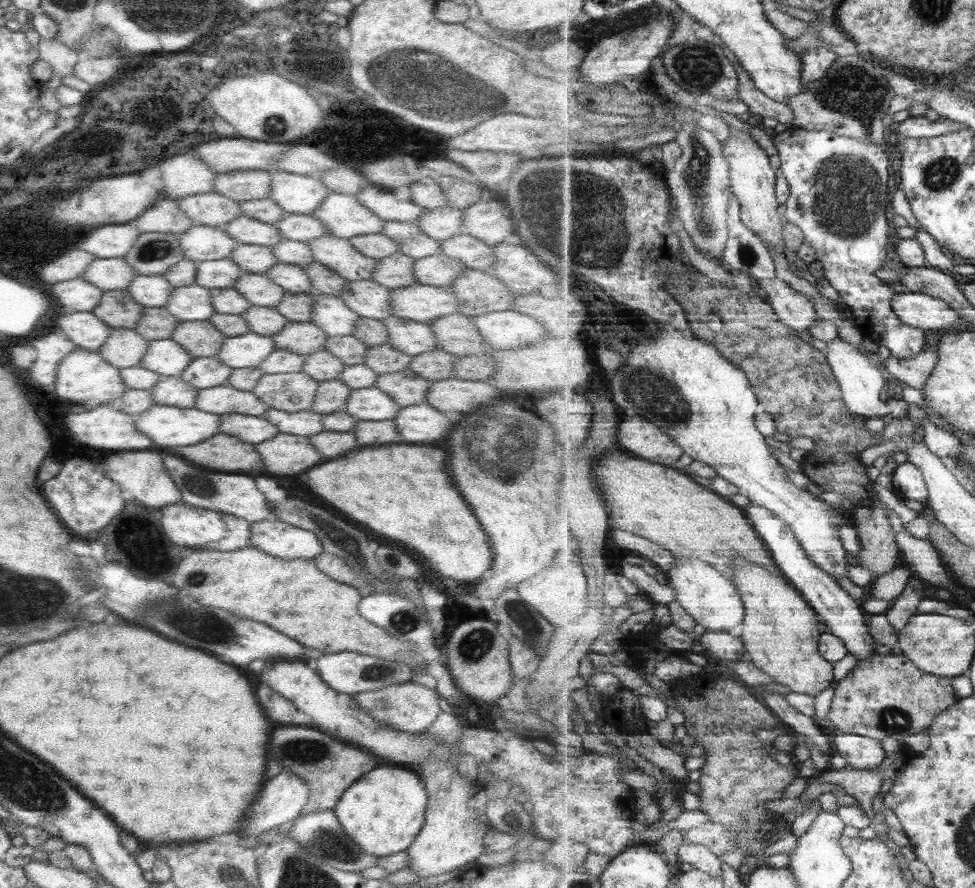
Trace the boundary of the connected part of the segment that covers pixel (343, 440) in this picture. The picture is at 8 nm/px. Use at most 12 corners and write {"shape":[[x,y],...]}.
{"shape":[[321,431],[308,436],[321,460],[355,450],[352,431]]}

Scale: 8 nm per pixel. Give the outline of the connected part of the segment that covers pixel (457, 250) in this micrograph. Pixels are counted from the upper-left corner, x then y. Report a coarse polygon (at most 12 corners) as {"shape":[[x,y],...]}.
{"shape":[[464,232],[438,244],[464,268],[486,271],[493,248]]}

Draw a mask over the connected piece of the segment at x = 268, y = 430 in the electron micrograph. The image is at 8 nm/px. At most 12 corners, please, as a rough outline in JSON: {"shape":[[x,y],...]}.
{"shape":[[218,415],[218,432],[259,444],[278,430],[267,419]]}

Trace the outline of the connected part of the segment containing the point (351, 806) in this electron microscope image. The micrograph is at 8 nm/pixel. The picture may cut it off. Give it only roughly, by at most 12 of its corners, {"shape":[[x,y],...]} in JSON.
{"shape":[[380,764],[332,811],[361,852],[403,852],[423,824],[416,772]]}

